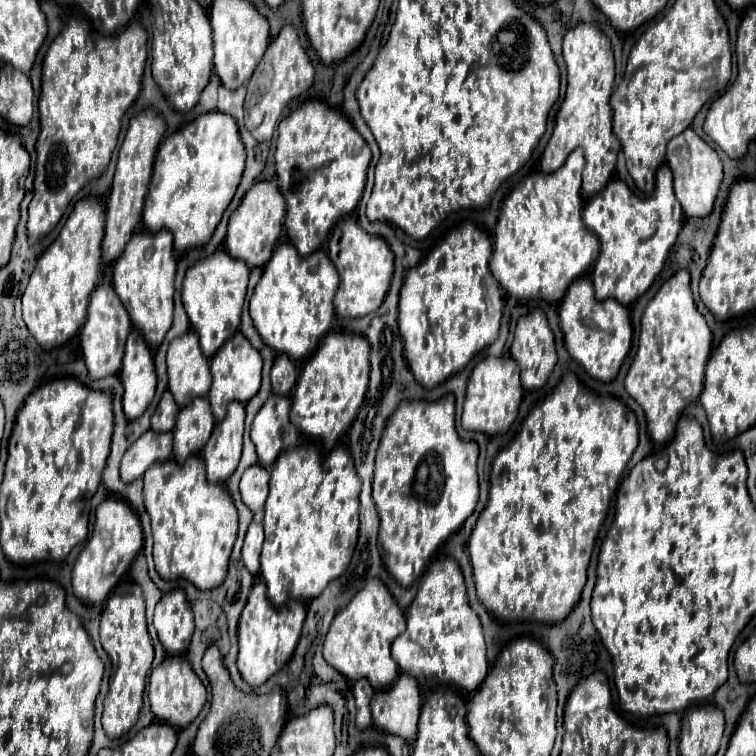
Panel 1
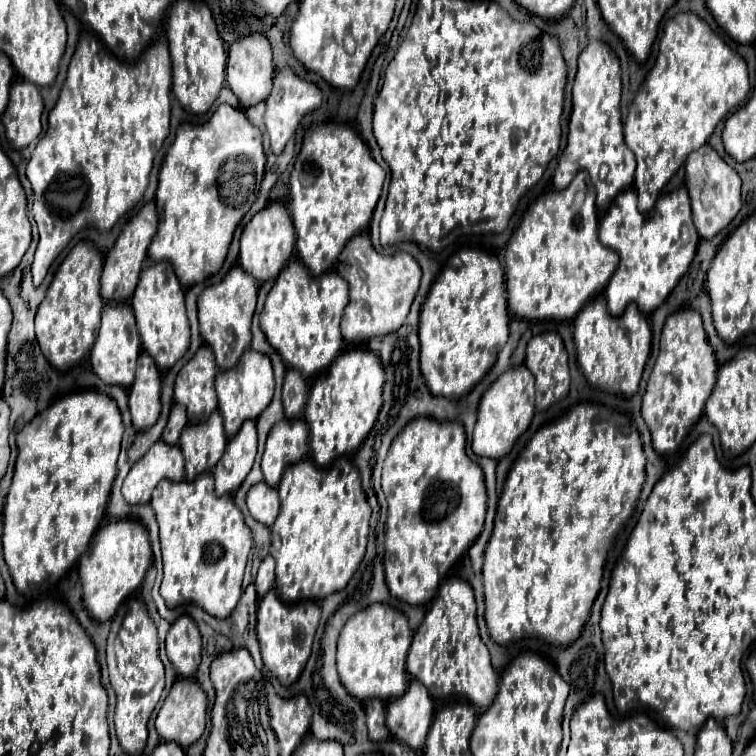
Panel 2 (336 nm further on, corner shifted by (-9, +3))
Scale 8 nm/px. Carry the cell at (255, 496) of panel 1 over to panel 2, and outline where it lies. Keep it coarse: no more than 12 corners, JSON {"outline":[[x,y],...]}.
{"outline":[[265,482],[247,494],[251,516],[273,526],[279,514],[277,490]]}

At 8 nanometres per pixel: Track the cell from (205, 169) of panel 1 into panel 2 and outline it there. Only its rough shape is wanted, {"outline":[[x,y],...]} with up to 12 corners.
{"outline":[[221,104],[159,170],[149,258],[215,274],[257,198],[261,132]]}

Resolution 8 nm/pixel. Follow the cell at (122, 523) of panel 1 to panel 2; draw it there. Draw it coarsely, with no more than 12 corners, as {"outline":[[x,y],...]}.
{"outline":[[115,520],[79,558],[83,602],[97,622],[145,578],[147,528]]}

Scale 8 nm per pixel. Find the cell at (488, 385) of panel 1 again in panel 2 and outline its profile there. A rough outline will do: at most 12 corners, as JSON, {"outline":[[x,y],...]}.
{"outline":[[521,364],[481,396],[473,452],[503,458],[529,428],[535,380]]}

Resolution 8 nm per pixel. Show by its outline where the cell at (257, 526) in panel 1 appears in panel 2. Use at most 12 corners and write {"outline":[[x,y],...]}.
{"outline":[[265,556],[255,588],[257,596],[263,598],[275,584],[275,560]]}

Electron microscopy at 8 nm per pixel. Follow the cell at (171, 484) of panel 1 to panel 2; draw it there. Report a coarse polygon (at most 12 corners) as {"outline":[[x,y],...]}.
{"outline":[[213,476],[161,480],[167,606],[231,614],[255,544]]}

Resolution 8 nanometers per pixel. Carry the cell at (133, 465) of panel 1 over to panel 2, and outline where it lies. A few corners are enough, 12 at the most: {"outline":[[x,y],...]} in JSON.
{"outline":[[163,440],[123,482],[129,504],[145,504],[159,480],[183,480],[179,446]]}

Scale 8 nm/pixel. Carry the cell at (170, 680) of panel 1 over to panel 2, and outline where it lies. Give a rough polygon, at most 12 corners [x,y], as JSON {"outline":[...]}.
{"outline":[[177,678],[157,720],[161,740],[191,746],[205,732],[207,696]]}

